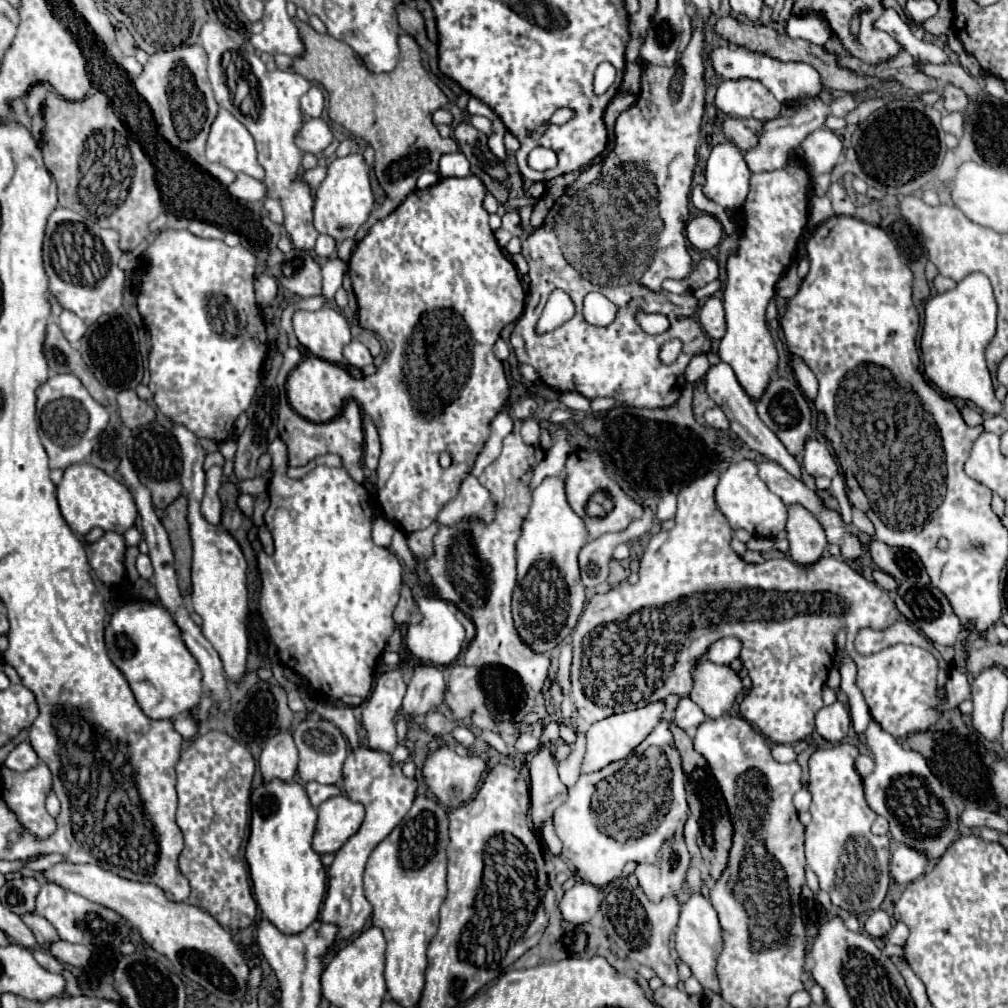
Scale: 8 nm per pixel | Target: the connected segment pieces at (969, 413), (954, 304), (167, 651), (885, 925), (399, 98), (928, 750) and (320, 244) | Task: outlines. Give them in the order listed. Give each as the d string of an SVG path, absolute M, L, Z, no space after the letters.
M968 404L962 406L962 416L964 416L966 424L970 424L970 426L974 426L974 424L982 424L982 414L980 414L976 408L968 406Z
M976 272L968 274L954 290L932 296L924 310L922 360L926 376L950 398L962 398L988 414L1000 414L1002 404L994 396L990 370L986 368L984 350L996 332L998 302L990 280Z
M132 602L116 610L106 628L106 650L126 676L138 706L148 718L168 720L198 706L202 698L202 672L186 644L182 644L172 616L162 606Z
M876 910L876 912L872 912L872 916L866 920L864 928L866 928L866 932L868 932L870 936L874 936L874 938L884 938L884 936L890 932L890 928L892 928L892 918L890 918L884 910Z
M292 18L292 22L296 24L300 40L304 42L304 52L292 58L294 72L306 76L310 82L320 82L330 94L330 120L366 140L376 152L374 172L386 192L386 200L382 206L372 210L366 224L362 224L362 228L356 232L354 240L360 242L370 226L394 212L396 206L416 190L416 180L422 172L438 172L440 156L458 150L456 140L442 138L432 122L434 110L442 108L448 98L424 70L418 44L408 34L400 36L400 60L396 68L388 74L374 74L366 70L362 60L346 42L336 40L330 34L320 34L298 18Z
M916 732L908 736L908 746L916 752L922 752L924 758L930 758L934 754L934 738L932 732Z
M320 234L318 240L316 240L316 248L314 248L314 252L316 252L318 256L324 256L324 258L332 256L332 254L336 252L336 240L334 240L332 236Z

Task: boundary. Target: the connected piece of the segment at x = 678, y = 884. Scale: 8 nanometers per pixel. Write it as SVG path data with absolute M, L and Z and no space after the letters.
M684 836L668 840L658 852L654 864L638 864L636 878L650 900L662 900L662 896L678 894L678 900L684 904L684 878L690 866L690 852L686 848Z

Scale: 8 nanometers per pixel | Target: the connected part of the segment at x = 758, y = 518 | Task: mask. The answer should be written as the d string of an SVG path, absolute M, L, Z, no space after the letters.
M738 460L732 464L716 486L716 504L728 518L732 530L748 530L752 536L776 538L778 532L784 530L786 522L786 506L784 502L758 478L758 468L752 460Z

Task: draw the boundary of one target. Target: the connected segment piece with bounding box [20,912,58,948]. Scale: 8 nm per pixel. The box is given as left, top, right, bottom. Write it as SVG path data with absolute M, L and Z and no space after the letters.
M26 912L26 914L22 914L20 918L22 918L22 922L34 932L34 936L36 936L40 948L46 948L50 942L58 940L54 926L52 926L46 918L38 916L36 912Z

